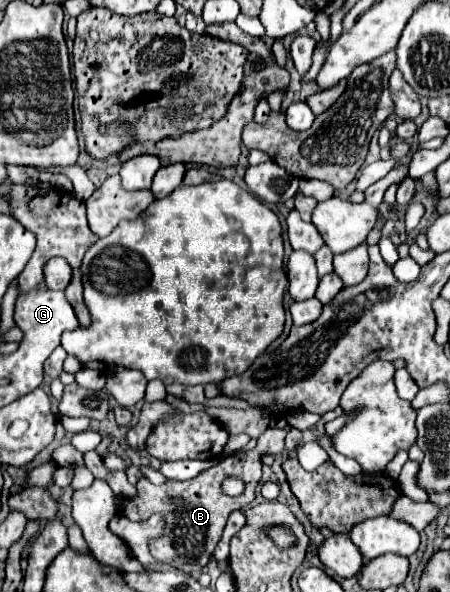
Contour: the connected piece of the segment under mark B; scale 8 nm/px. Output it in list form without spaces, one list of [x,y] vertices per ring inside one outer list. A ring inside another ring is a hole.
[[[239,450],[237,454],[227,456],[217,466],[213,466],[205,474],[199,474],[193,480],[185,480],[185,482],[167,480],[165,484],[155,486],[147,478],[141,476],[135,486],[137,496],[133,496],[133,498],[119,496],[117,506],[119,506],[119,514],[133,522],[145,522],[149,516],[161,514],[165,518],[165,532],[163,532],[163,536],[149,540],[151,554],[159,562],[169,564],[185,574],[199,574],[205,568],[205,564],[209,562],[209,558],[223,534],[227,516],[233,510],[247,508],[255,500],[255,490],[257,490],[259,480],[261,480],[259,452],[257,450],[253,450],[253,452]],[[227,476],[239,476],[245,480],[247,488],[241,496],[229,498],[229,496],[221,494],[221,480]]]

